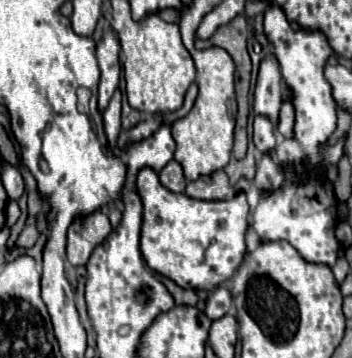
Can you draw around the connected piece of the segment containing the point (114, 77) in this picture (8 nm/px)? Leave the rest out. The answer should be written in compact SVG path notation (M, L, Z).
M108 32L98 48L96 48L96 58L98 58L98 66L102 72L100 78L100 86L98 86L98 108L104 112L108 108L110 96L114 94L114 90L118 88L120 82L120 62L118 62L118 52L120 52L120 44L118 38L114 36L114 32Z

